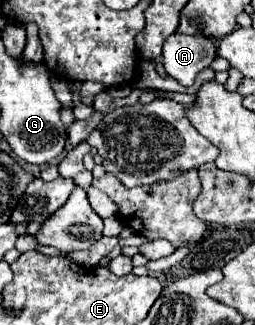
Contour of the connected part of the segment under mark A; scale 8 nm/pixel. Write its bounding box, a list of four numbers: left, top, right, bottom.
[162,33,216,87]

